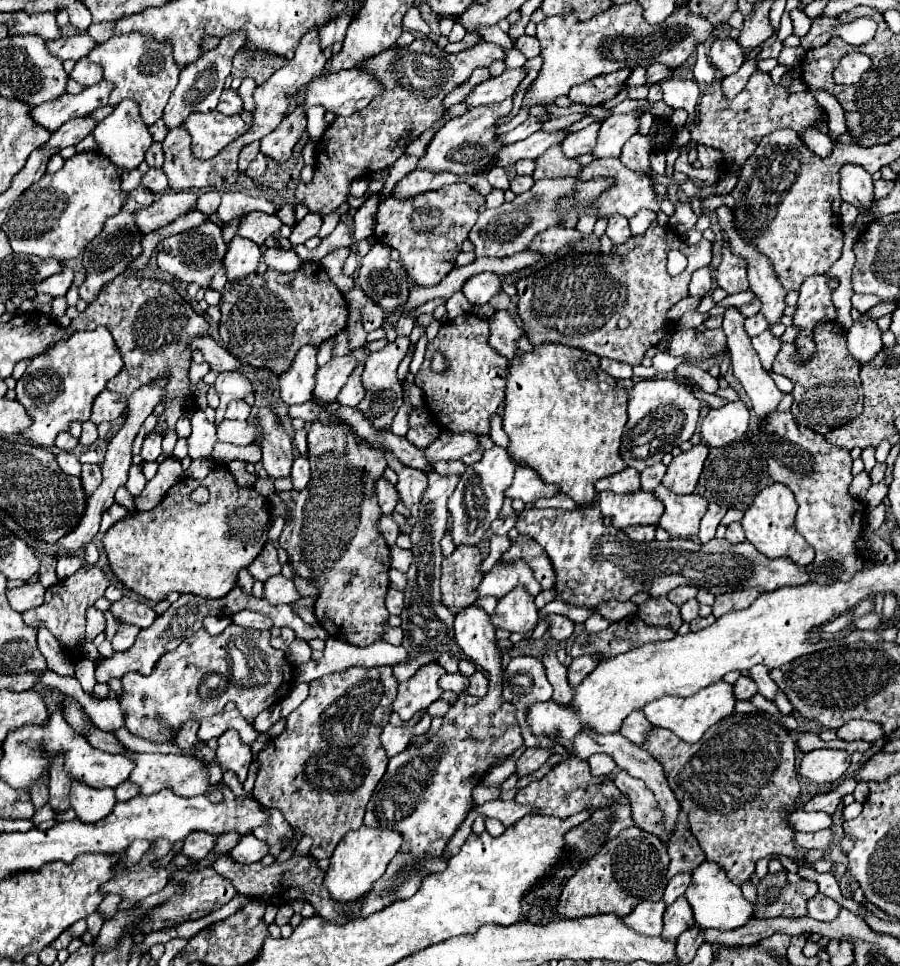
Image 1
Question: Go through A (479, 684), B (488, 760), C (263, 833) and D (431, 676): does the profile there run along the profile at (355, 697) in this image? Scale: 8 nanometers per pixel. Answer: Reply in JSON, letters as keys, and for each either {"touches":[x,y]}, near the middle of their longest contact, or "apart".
{"A":"apart","B":{"touches":[374,790]},"C":{"touches":[282,815]},"D":{"touches":[395,698]}}

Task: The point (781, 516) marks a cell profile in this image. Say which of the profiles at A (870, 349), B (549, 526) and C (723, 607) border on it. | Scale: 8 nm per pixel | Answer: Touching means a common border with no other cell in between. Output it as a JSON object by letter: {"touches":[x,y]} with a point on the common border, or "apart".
{"A":"apart","B":{"touches":[775,557]},"C":"apart"}

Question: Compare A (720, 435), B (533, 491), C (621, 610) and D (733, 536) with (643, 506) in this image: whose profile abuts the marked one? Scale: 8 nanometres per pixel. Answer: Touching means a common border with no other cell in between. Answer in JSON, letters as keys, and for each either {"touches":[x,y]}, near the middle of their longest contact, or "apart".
{"A":"apart","B":"apart","C":"apart","D":"apart"}

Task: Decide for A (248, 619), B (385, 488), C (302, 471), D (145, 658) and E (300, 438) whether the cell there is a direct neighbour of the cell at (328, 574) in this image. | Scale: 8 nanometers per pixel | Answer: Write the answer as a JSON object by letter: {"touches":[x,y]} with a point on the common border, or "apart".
{"A":"apart","B":{"touches":[376,496]},"C":{"touches":[309,480]},"D":{"touches":[324,628]},"E":{"touches":[307,446]}}

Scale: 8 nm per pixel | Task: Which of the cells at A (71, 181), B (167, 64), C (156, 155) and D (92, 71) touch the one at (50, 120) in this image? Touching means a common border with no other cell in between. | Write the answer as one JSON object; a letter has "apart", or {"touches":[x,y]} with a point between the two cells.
{"A":"apart","B":{"touches":[112,89]},"C":"apart","D":{"touches":[94,84]}}

